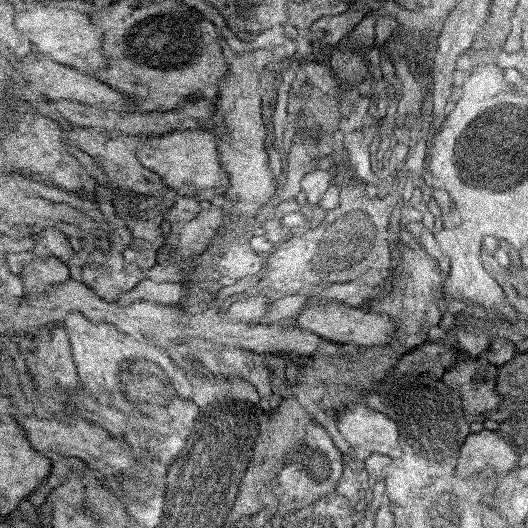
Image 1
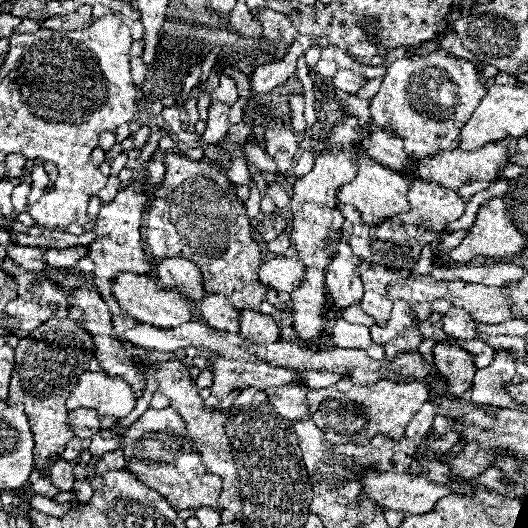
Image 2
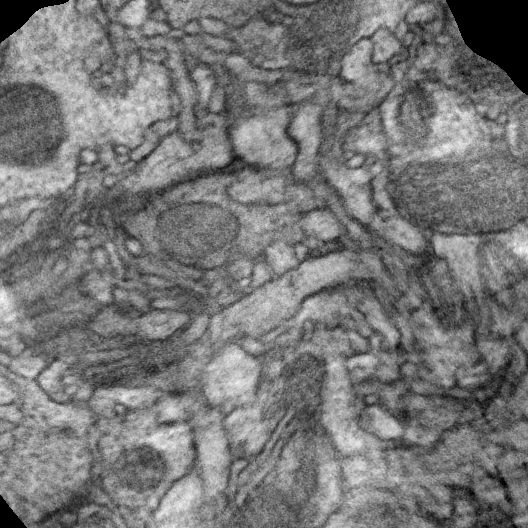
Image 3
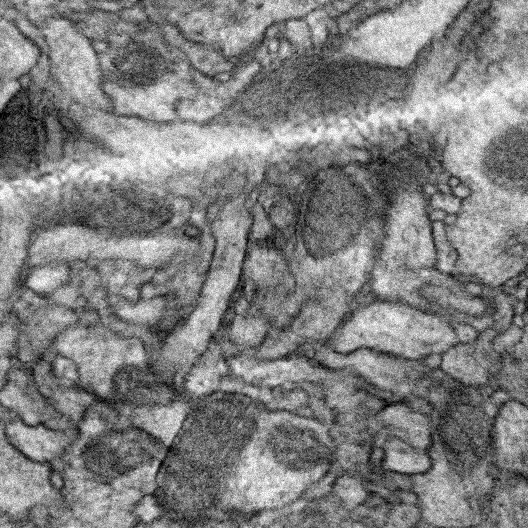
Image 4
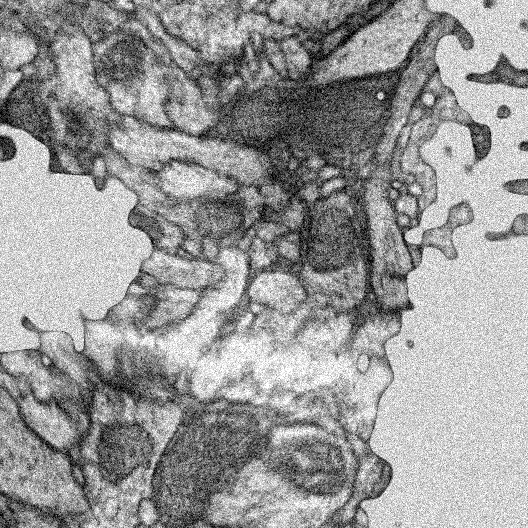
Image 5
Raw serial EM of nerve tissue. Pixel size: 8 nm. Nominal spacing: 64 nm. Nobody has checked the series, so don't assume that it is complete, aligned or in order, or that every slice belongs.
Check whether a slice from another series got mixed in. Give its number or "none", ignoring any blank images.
none

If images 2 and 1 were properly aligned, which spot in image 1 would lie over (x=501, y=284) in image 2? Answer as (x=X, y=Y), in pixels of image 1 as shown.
(x=17, y=193)

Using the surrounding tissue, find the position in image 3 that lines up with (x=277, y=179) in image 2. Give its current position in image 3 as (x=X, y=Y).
(x=198, y=306)

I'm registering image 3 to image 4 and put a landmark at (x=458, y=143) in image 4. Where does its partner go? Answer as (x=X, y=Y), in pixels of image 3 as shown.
(x=44, y=187)

